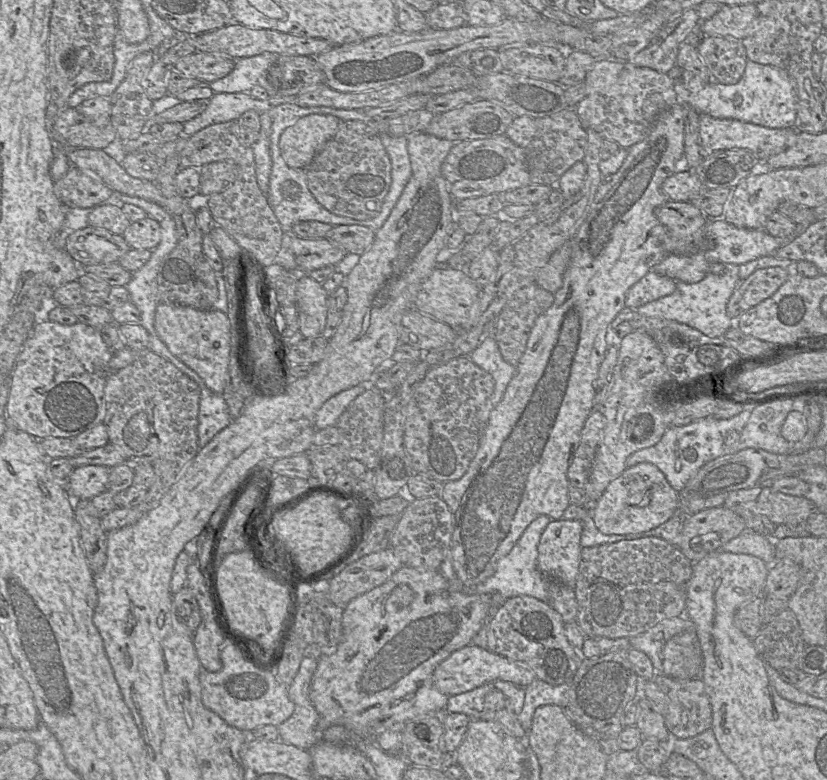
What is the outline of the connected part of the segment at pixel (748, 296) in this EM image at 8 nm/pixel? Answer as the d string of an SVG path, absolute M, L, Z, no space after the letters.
M782 267L756 270L740 281L726 306L727 315L737 319L743 312L772 296L789 278L790 271Z

